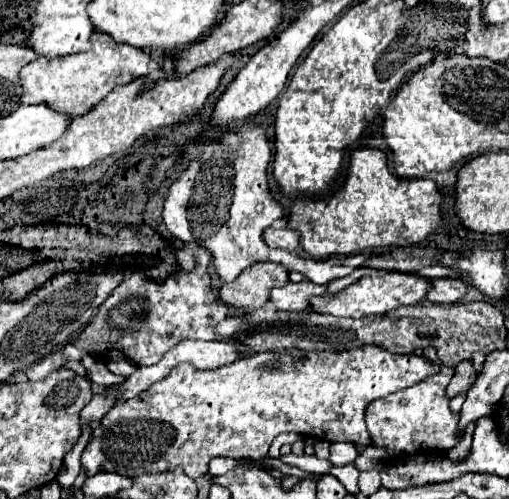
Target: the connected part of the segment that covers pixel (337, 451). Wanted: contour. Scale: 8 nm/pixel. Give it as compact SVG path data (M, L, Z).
M332 443L330 445L330 461L334 465L346 465L346 463L354 463L356 459L356 447L354 443Z

